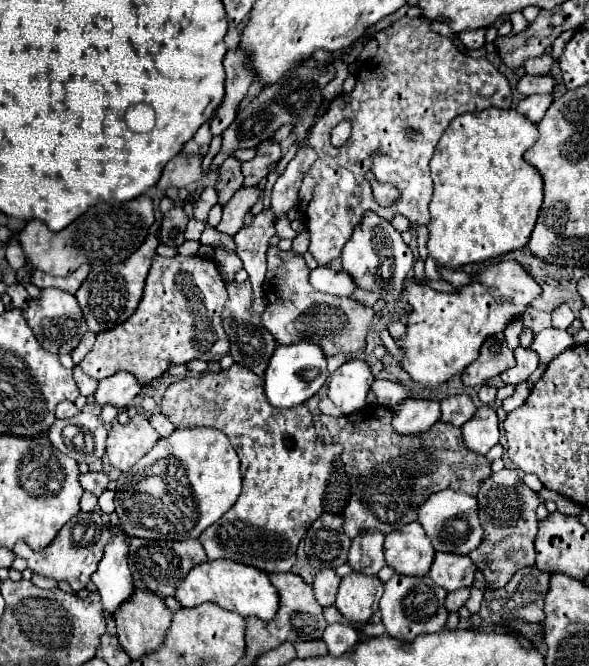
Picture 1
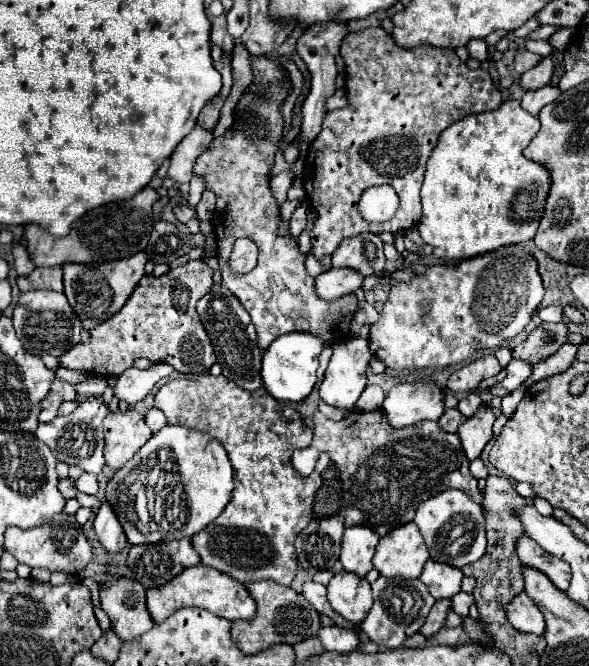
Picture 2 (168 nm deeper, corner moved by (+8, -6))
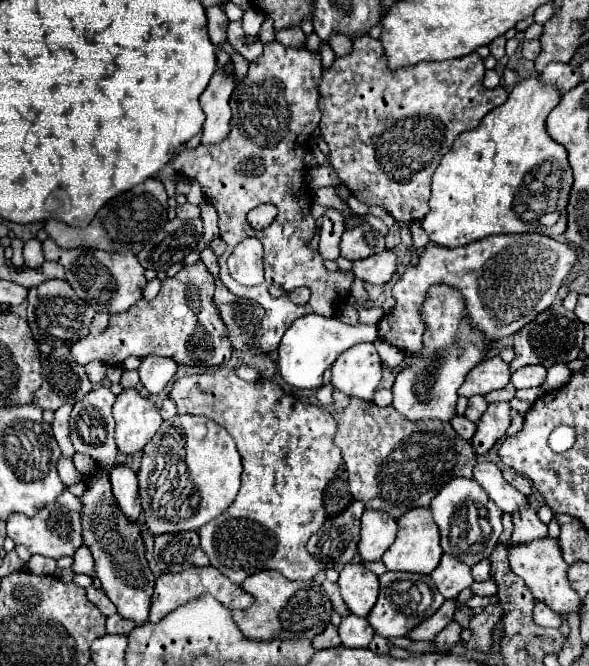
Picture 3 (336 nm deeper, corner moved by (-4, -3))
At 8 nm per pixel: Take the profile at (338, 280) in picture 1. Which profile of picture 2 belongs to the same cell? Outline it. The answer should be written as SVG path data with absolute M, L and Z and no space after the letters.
M348 267L342 269L328 269L316 277L316 291L322 299L336 299L346 293L354 293L362 287L364 277Z

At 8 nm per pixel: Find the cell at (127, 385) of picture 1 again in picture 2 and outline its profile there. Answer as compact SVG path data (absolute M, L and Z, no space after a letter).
M156 363L150 369L130 367L118 377L116 387L114 387L114 395L118 399L124 399L130 405L134 405L134 403L142 401L152 391L152 387L162 377L168 377L172 371L174 371L174 367L170 367L168 363Z

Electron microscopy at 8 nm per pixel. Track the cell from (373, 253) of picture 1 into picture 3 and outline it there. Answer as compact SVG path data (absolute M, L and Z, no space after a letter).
M364 224L364 226L350 228L342 234L340 250L342 250L344 258L354 262L354 260L362 260L362 258L384 252L386 244L384 244L384 238L376 230L372 230L368 224Z

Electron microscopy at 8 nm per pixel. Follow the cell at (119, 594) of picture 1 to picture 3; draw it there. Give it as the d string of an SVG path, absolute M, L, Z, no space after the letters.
M114 466L110 472L110 482L112 482L112 494L116 498L116 504L128 520L136 522L140 514L140 500L138 500L138 480L136 472L128 466Z

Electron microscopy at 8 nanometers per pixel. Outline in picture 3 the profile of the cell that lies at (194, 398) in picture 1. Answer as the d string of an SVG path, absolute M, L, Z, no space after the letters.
M218 368L206 374L184 376L174 382L168 398L176 404L178 414L206 416L226 428L236 440L238 452L242 456L242 488L234 504L216 520L198 530L202 550L208 554L210 564L236 584L242 584L246 576L264 568L274 568L288 580L310 580L316 576L322 568L318 568L316 560L306 552L306 542L326 520L322 502L324 488L342 464L340 450L332 442L336 434L336 420L332 412L322 406L296 400L294 395L287 394L270 380L260 378L256 382L246 382L238 378L232 368Z

